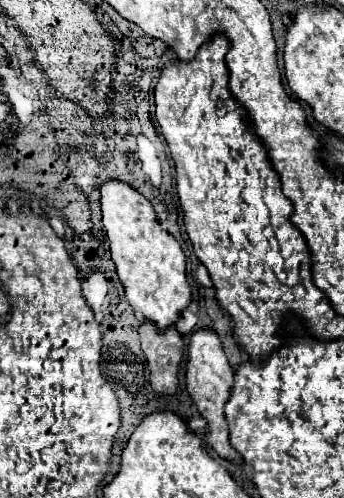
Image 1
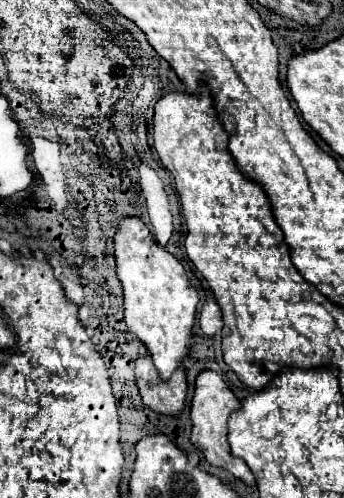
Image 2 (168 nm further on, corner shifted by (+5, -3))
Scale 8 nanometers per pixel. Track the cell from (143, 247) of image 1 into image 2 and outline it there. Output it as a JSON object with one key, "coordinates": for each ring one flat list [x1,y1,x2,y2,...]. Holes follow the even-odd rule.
{"coordinates":[[123,216,117,222,113,242,117,278,123,284,125,296,125,324,129,332,133,332,147,346,155,368,159,370,161,378,167,380,179,366,181,358,187,354,187,336,191,334,199,302,197,290,191,286,181,262,171,252,167,252,165,246,153,240,153,234,137,216]]}

